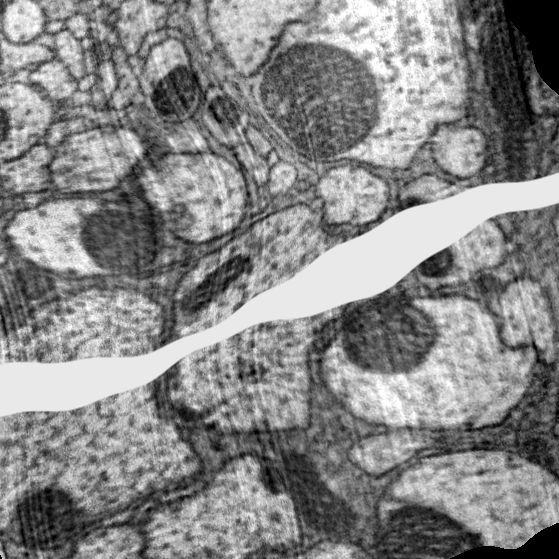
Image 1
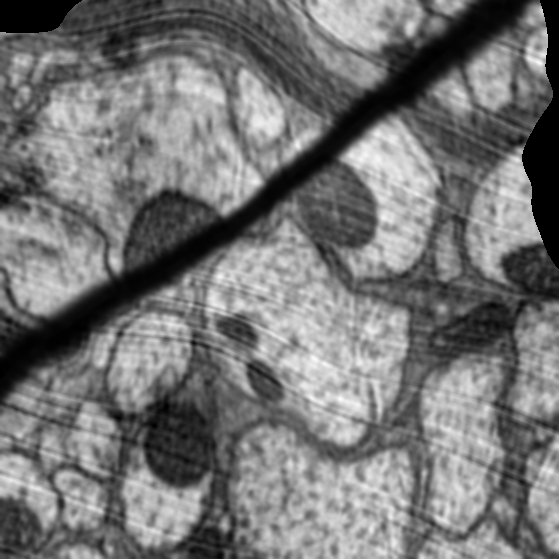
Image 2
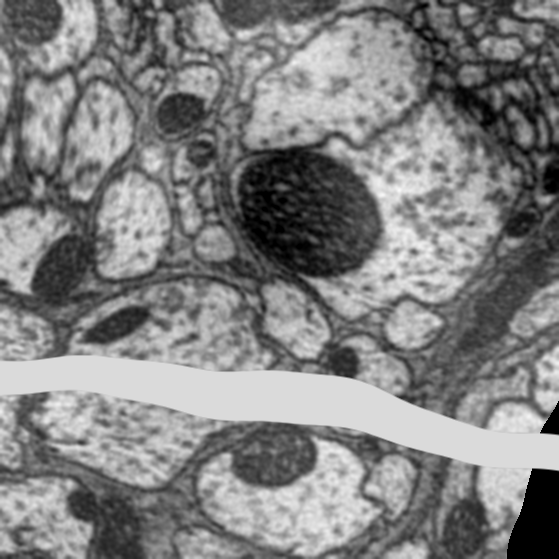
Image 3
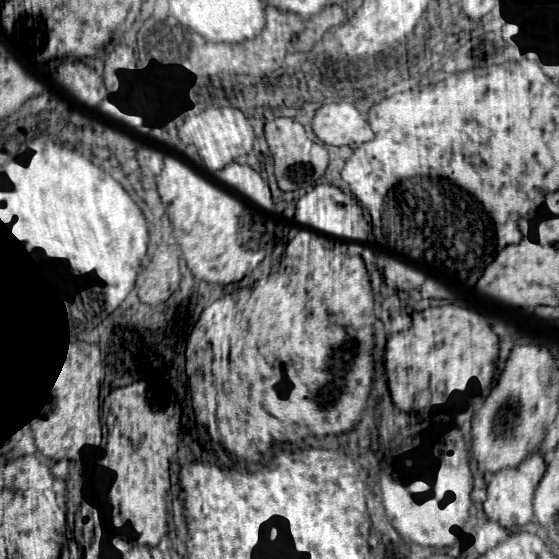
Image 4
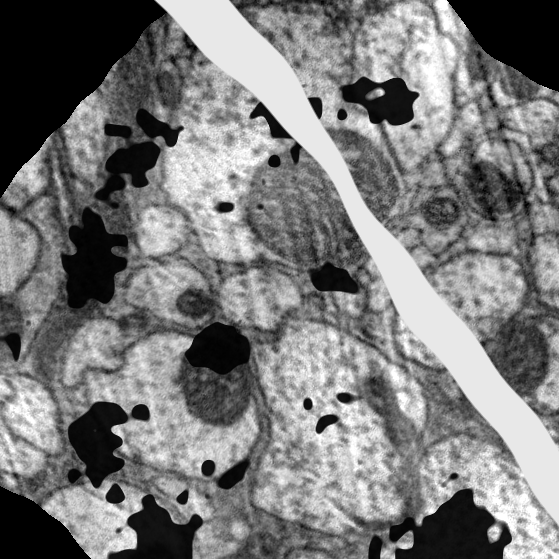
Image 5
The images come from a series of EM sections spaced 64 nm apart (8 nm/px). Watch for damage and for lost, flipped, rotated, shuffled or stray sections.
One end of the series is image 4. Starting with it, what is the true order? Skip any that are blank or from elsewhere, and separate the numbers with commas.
4, 3, 1, 5, 2

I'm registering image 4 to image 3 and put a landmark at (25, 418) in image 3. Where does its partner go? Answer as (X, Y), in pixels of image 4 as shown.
(246, 466)

